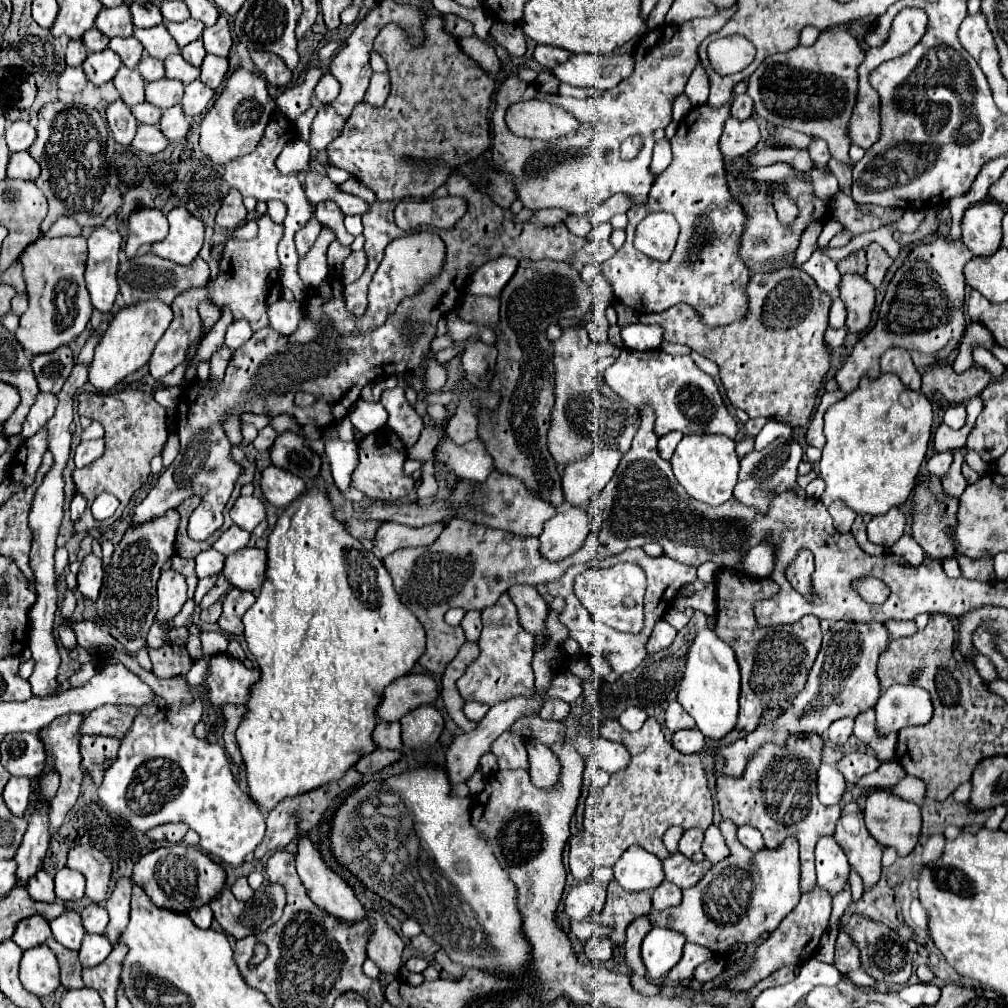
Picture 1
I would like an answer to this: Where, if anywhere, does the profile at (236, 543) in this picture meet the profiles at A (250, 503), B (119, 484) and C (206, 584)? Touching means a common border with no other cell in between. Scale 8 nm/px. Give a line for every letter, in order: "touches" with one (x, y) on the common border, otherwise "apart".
A: touches (242, 528)
B: apart
C: apart

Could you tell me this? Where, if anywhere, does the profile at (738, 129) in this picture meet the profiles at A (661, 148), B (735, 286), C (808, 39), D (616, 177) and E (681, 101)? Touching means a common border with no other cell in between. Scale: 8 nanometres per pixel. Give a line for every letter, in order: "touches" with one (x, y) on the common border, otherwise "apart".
A: apart
B: touches (720, 140)
C: apart
D: apart
E: apart

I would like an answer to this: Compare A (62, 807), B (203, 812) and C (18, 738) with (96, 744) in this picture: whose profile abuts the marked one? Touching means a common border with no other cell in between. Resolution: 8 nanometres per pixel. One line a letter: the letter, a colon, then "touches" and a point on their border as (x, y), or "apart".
A: touches (81, 755)
B: touches (110, 764)
C: apart

